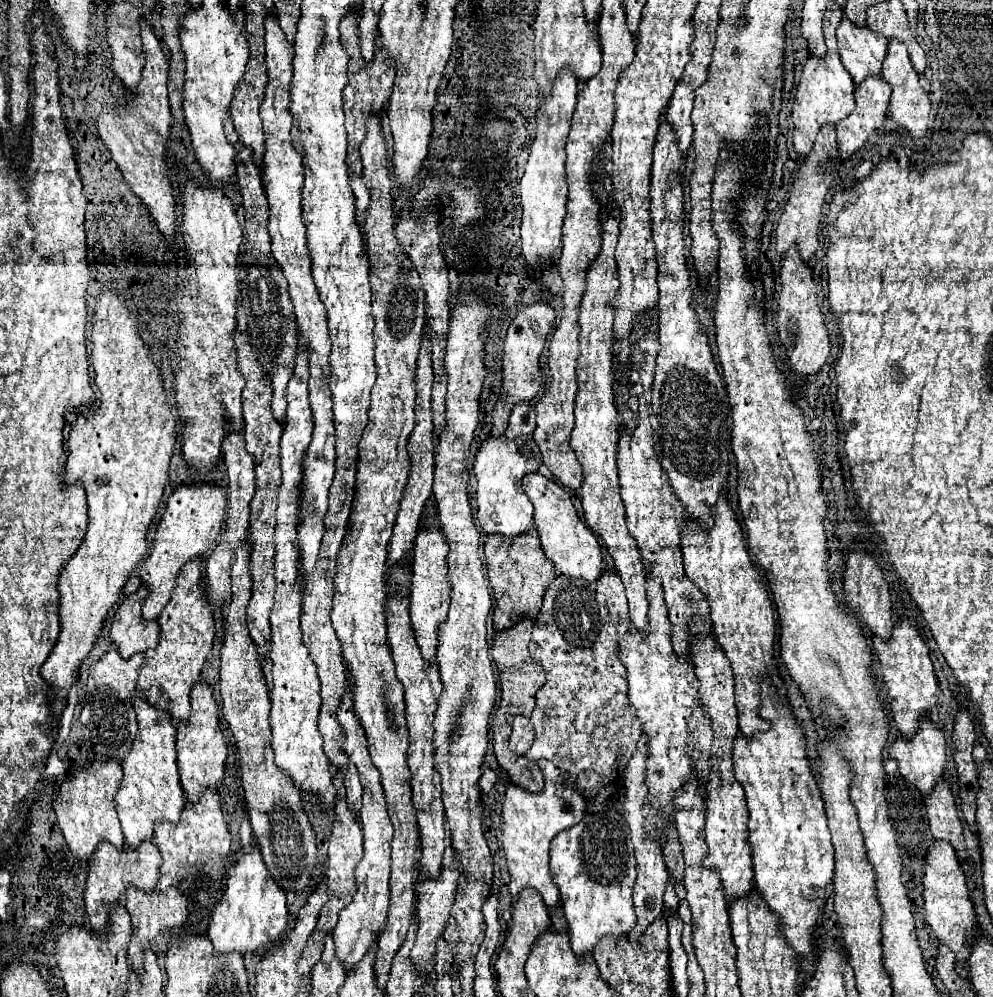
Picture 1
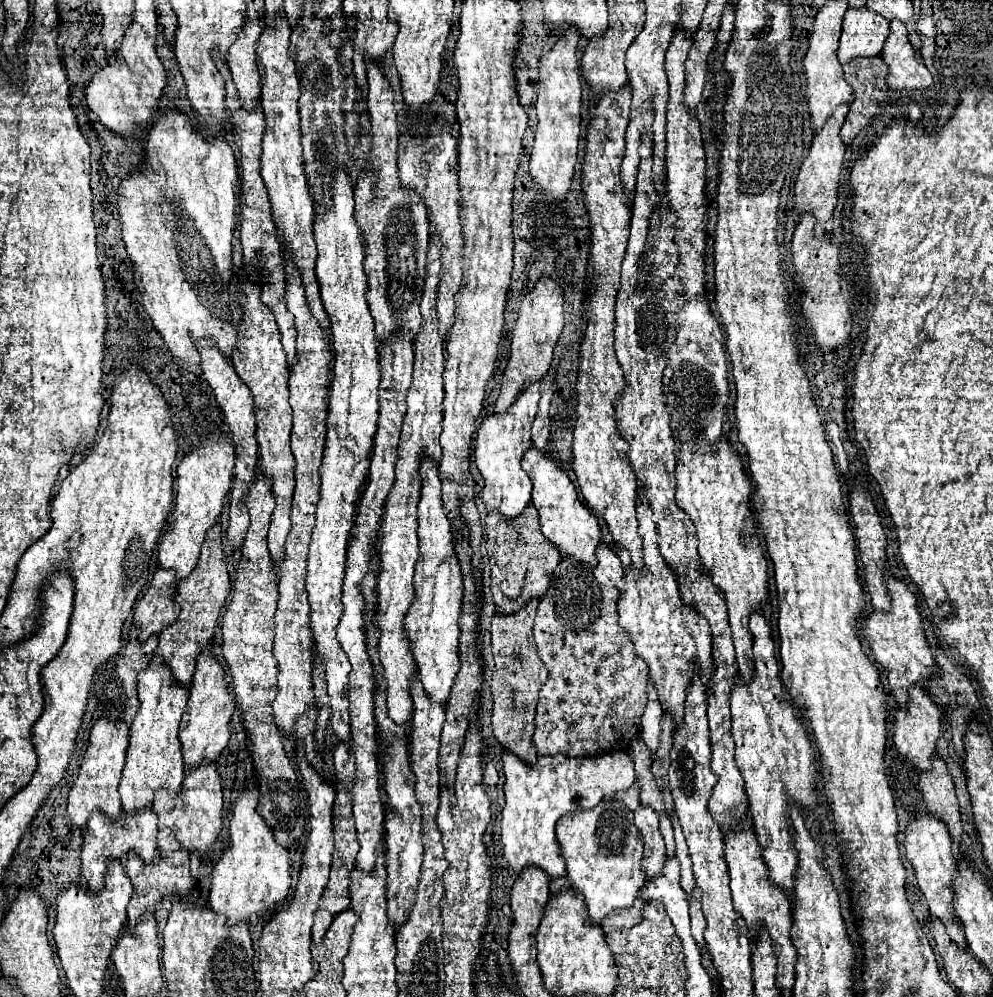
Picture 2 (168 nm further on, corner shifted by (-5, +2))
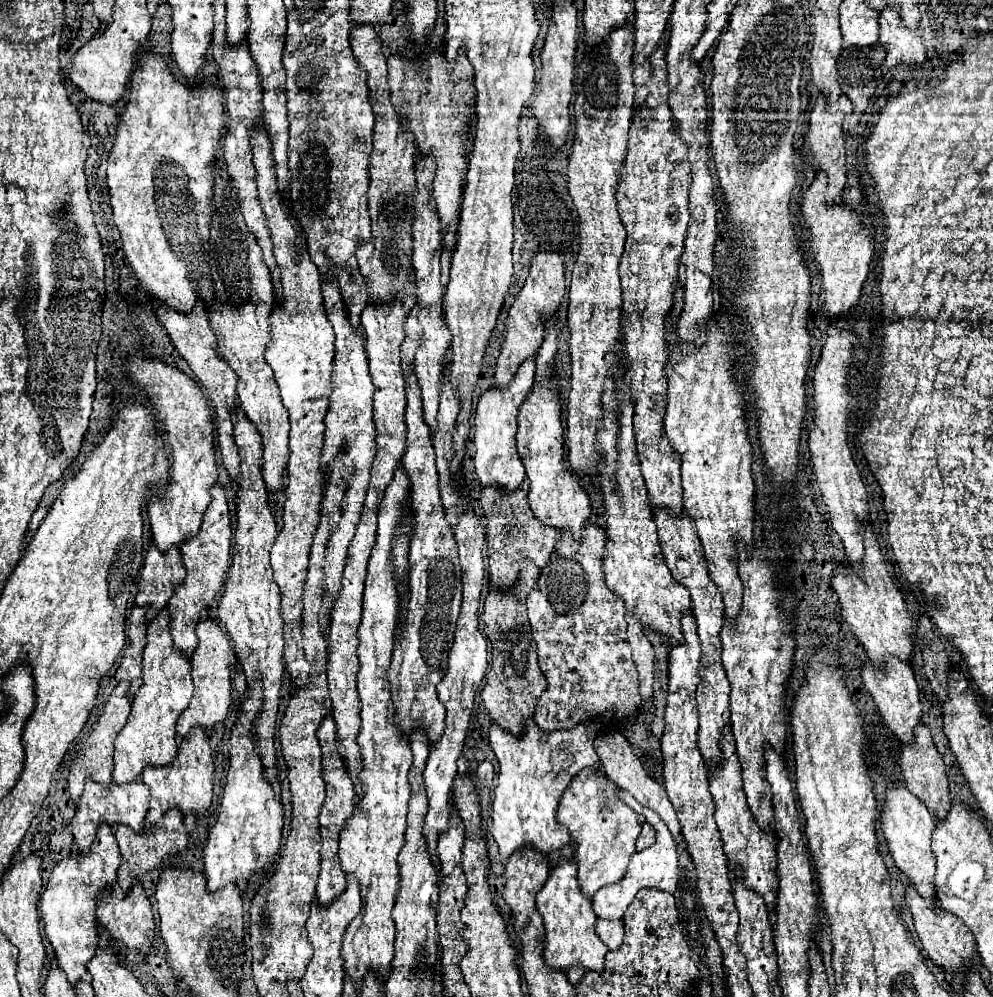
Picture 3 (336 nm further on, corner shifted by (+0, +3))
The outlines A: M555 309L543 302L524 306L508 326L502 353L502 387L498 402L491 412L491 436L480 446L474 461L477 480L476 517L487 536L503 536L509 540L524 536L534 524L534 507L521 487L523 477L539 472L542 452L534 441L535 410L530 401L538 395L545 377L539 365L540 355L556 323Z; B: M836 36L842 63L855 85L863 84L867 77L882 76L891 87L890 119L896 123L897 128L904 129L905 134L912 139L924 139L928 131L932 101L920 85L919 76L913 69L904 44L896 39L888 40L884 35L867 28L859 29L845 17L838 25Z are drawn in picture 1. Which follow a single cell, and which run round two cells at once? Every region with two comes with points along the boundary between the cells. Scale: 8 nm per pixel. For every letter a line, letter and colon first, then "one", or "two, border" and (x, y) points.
A: two, border (529, 402), (517, 403), (511, 410), (508, 424), (503, 432), (496, 437), (490, 436)
B: two, border (889, 40), (887, 52), (881, 64), (881, 75)

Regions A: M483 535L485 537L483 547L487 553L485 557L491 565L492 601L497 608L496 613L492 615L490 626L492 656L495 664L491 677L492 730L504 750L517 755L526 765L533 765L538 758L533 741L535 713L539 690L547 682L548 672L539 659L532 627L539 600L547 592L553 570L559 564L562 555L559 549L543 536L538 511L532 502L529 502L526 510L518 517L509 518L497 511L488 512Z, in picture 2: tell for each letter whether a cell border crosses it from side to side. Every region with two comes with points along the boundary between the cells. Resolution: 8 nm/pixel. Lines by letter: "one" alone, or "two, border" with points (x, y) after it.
A: two, border (539, 598), (537, 596), (530, 598), (515, 612), (504, 613), (497, 611)

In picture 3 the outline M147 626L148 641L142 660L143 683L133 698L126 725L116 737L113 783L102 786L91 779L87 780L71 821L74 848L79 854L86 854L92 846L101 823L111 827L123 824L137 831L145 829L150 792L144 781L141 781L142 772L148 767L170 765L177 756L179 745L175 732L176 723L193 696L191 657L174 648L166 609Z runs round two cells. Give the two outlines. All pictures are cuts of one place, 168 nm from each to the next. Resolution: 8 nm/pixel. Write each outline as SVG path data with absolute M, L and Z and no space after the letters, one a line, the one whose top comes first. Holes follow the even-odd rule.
M167 610L161 611L147 626L143 683L133 698L126 725L118 733L114 745L113 783L118 786L141 781L142 772L148 767L172 764L179 748L176 723L193 696L191 657L174 648Z
M91 779L87 780L82 797L80 797L80 803L76 805L75 815L71 821L74 848L79 854L86 854L94 843L101 823L111 827L123 824L123 826L137 831L145 829L149 798L150 792L144 781L134 781L124 786L118 786L115 783L110 786L102 786Z

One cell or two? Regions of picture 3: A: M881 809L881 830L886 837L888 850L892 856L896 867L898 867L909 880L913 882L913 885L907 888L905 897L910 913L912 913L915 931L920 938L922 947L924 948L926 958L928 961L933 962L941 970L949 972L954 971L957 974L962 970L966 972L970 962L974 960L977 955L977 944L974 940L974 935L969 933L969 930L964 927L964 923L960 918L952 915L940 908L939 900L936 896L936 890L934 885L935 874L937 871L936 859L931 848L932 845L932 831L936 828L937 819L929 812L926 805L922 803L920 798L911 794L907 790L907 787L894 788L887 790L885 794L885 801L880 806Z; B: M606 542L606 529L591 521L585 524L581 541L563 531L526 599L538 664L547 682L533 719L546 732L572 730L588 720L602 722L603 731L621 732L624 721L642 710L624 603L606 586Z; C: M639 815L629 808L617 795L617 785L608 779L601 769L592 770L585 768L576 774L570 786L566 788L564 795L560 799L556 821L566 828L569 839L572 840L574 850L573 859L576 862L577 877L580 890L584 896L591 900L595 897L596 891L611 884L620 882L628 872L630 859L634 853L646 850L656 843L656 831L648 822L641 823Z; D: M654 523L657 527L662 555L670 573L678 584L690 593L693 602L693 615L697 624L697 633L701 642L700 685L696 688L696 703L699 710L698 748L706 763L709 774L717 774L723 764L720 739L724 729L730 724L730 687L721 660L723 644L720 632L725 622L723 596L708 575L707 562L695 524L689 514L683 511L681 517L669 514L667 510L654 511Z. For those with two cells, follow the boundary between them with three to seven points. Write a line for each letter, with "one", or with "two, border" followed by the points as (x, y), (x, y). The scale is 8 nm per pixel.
A: two, border (912, 885), (927, 902), (939, 908)
B: one
C: two, border (641, 823), (640, 833), (635, 842), (635, 849), (637, 851)
D: one

